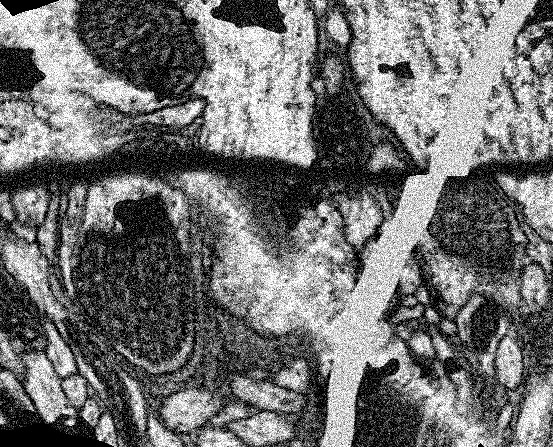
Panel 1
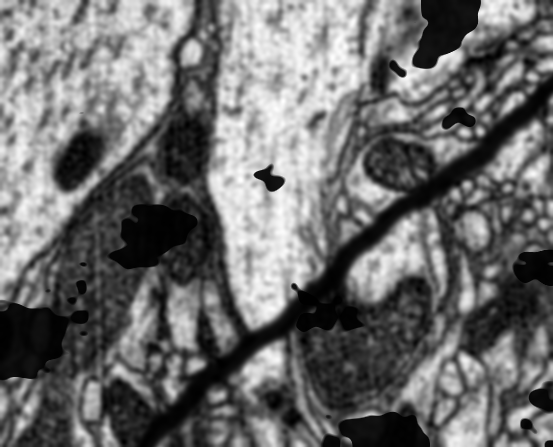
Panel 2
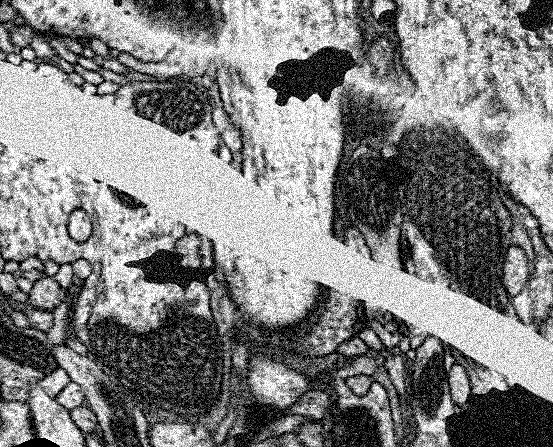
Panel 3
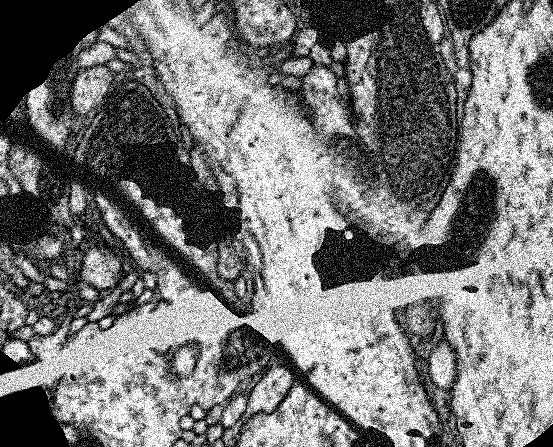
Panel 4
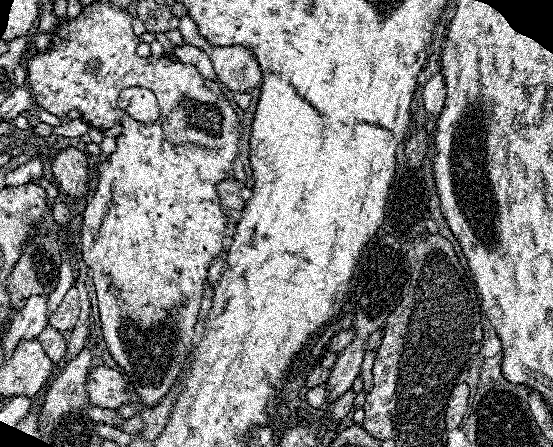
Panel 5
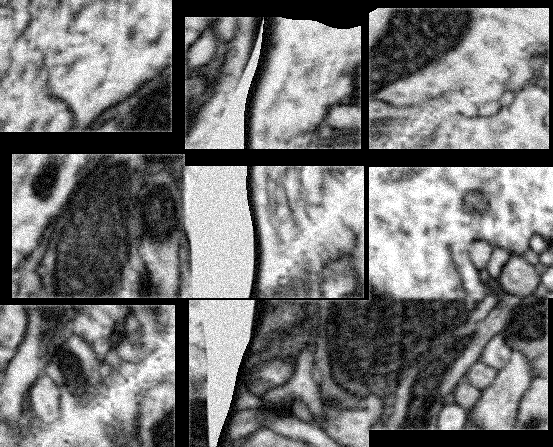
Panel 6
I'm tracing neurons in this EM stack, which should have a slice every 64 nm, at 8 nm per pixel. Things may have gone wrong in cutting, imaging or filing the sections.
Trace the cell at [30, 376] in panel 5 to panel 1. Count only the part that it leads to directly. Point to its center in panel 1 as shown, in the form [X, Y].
[45, 391]

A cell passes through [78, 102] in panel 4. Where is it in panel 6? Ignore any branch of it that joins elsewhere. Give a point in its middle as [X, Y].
[362, 429]

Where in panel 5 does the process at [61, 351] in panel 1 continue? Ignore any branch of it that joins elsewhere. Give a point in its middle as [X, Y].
[28, 323]

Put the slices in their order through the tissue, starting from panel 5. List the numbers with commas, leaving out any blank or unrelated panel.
5, 4, 2, 3, 6, 1

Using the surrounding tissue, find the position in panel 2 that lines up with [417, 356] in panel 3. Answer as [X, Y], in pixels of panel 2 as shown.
[140, 376]

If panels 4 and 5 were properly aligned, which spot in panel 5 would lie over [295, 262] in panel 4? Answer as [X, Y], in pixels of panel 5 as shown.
[308, 192]

